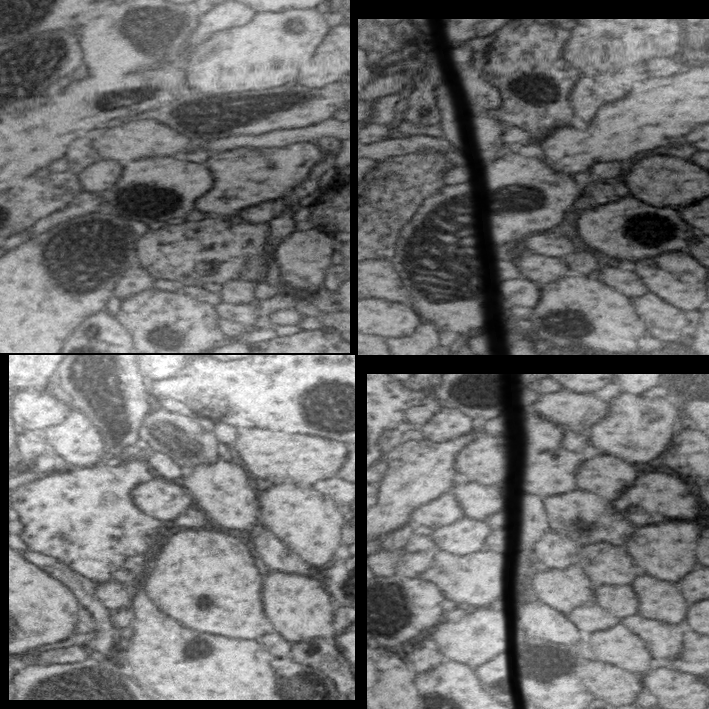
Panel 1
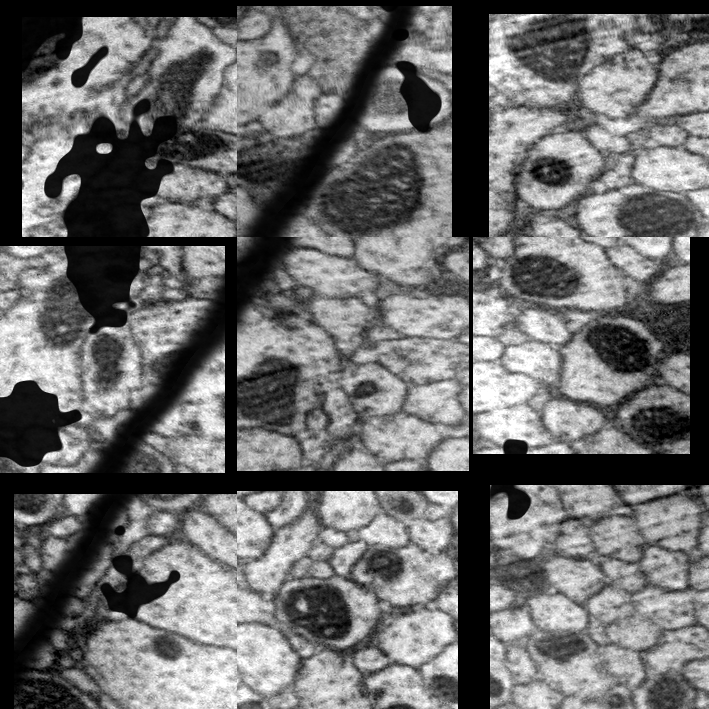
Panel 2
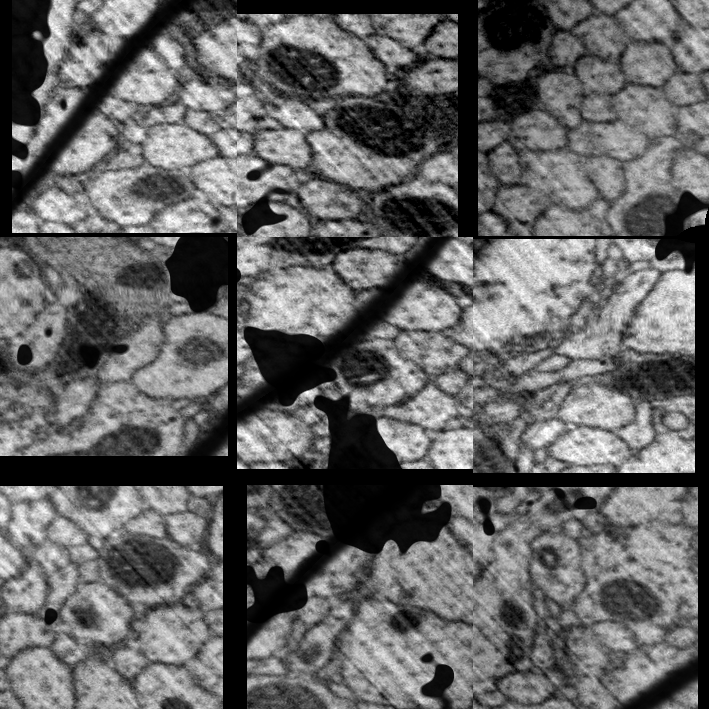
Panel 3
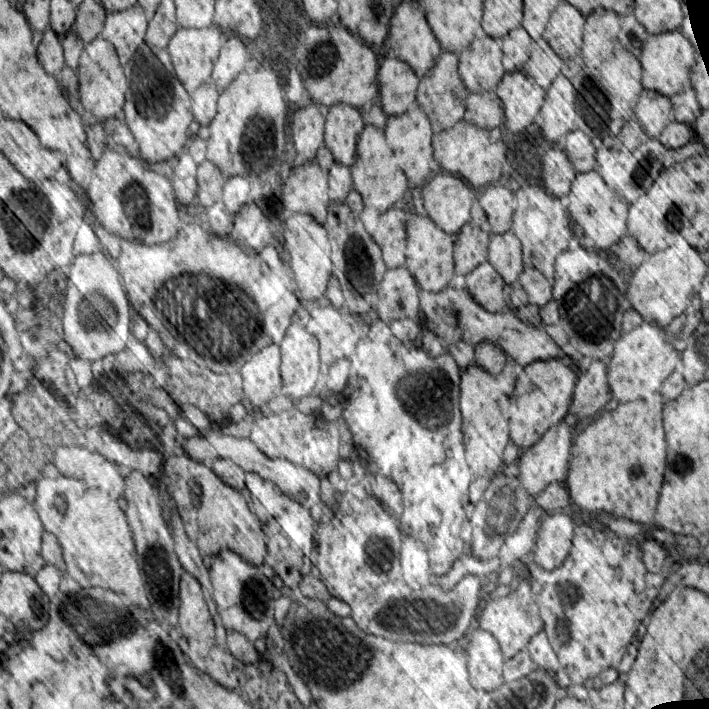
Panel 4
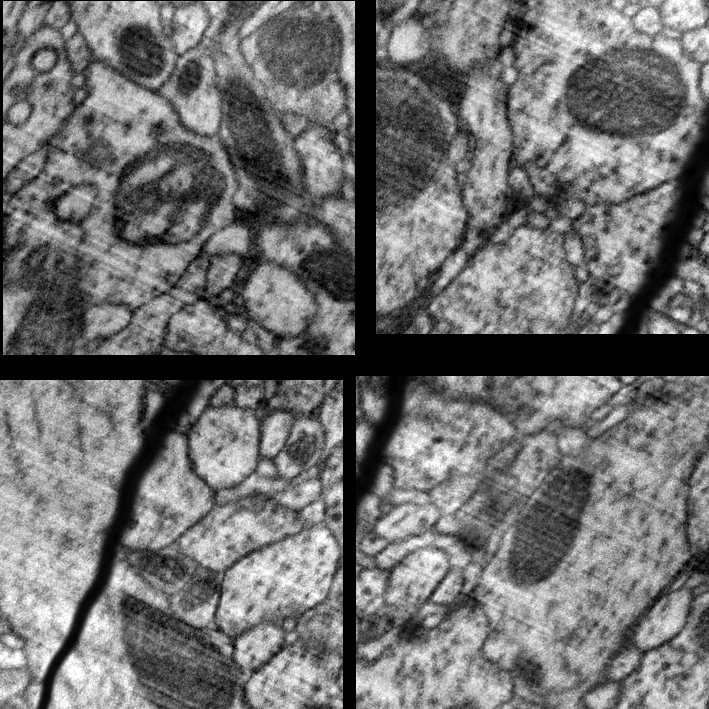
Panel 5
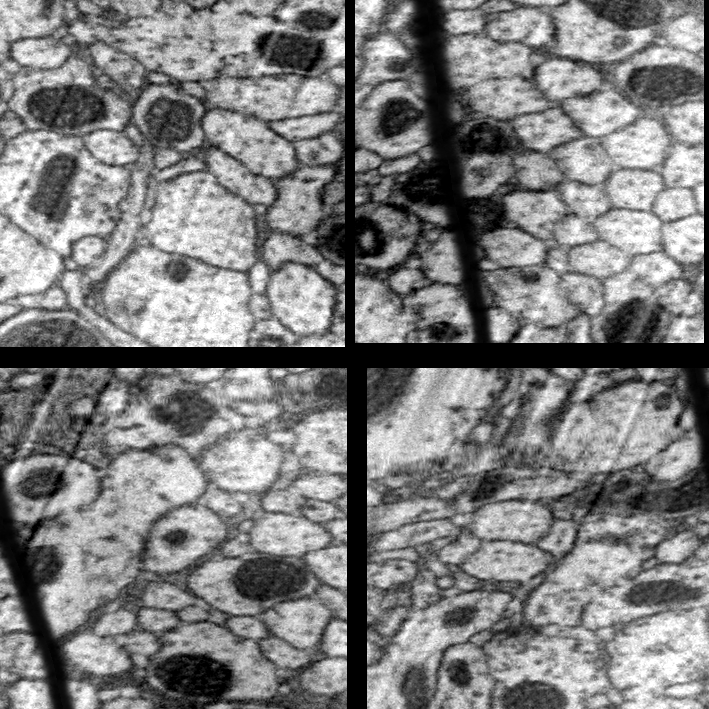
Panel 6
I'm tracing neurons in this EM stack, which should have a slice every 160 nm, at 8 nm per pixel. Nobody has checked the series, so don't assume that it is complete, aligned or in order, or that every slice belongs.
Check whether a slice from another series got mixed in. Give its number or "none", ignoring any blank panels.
5

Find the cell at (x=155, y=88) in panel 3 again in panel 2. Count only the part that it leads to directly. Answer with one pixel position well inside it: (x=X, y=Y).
(x=611, y=90)

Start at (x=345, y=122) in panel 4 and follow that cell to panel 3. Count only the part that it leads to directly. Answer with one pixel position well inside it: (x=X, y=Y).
(x=289, y=148)

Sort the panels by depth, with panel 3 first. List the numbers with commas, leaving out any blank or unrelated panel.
3, 6, 2, 4, 1

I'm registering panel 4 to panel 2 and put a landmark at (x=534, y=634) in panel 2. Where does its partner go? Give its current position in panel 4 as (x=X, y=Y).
(x=586, y=132)

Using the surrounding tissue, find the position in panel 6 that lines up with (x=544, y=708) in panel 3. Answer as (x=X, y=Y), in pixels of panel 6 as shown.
(x=63, y=70)

